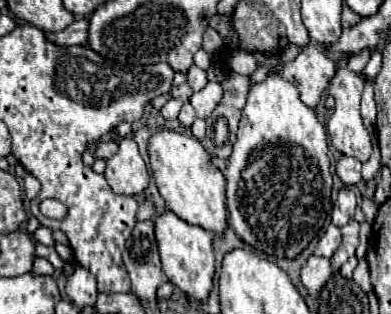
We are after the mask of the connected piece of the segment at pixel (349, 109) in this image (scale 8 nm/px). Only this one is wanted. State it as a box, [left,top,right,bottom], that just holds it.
[326,59,372,163]

